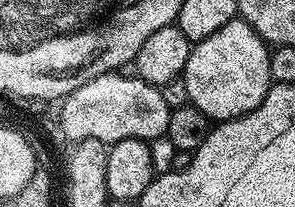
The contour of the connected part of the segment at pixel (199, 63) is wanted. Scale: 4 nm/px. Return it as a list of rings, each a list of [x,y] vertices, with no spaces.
[[[237,17],[232,19],[218,33],[210,33],[201,43],[193,46],[190,57],[184,66],[183,81],[186,85],[189,104],[202,113],[206,113],[213,121],[239,121],[246,113],[250,113],[266,97],[268,88],[274,80],[270,73],[270,47],[250,24]]]

